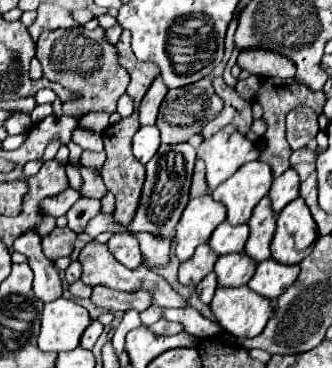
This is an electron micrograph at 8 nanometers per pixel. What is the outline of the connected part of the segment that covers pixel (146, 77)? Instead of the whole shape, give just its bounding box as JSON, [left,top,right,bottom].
[116,31,160,107]

